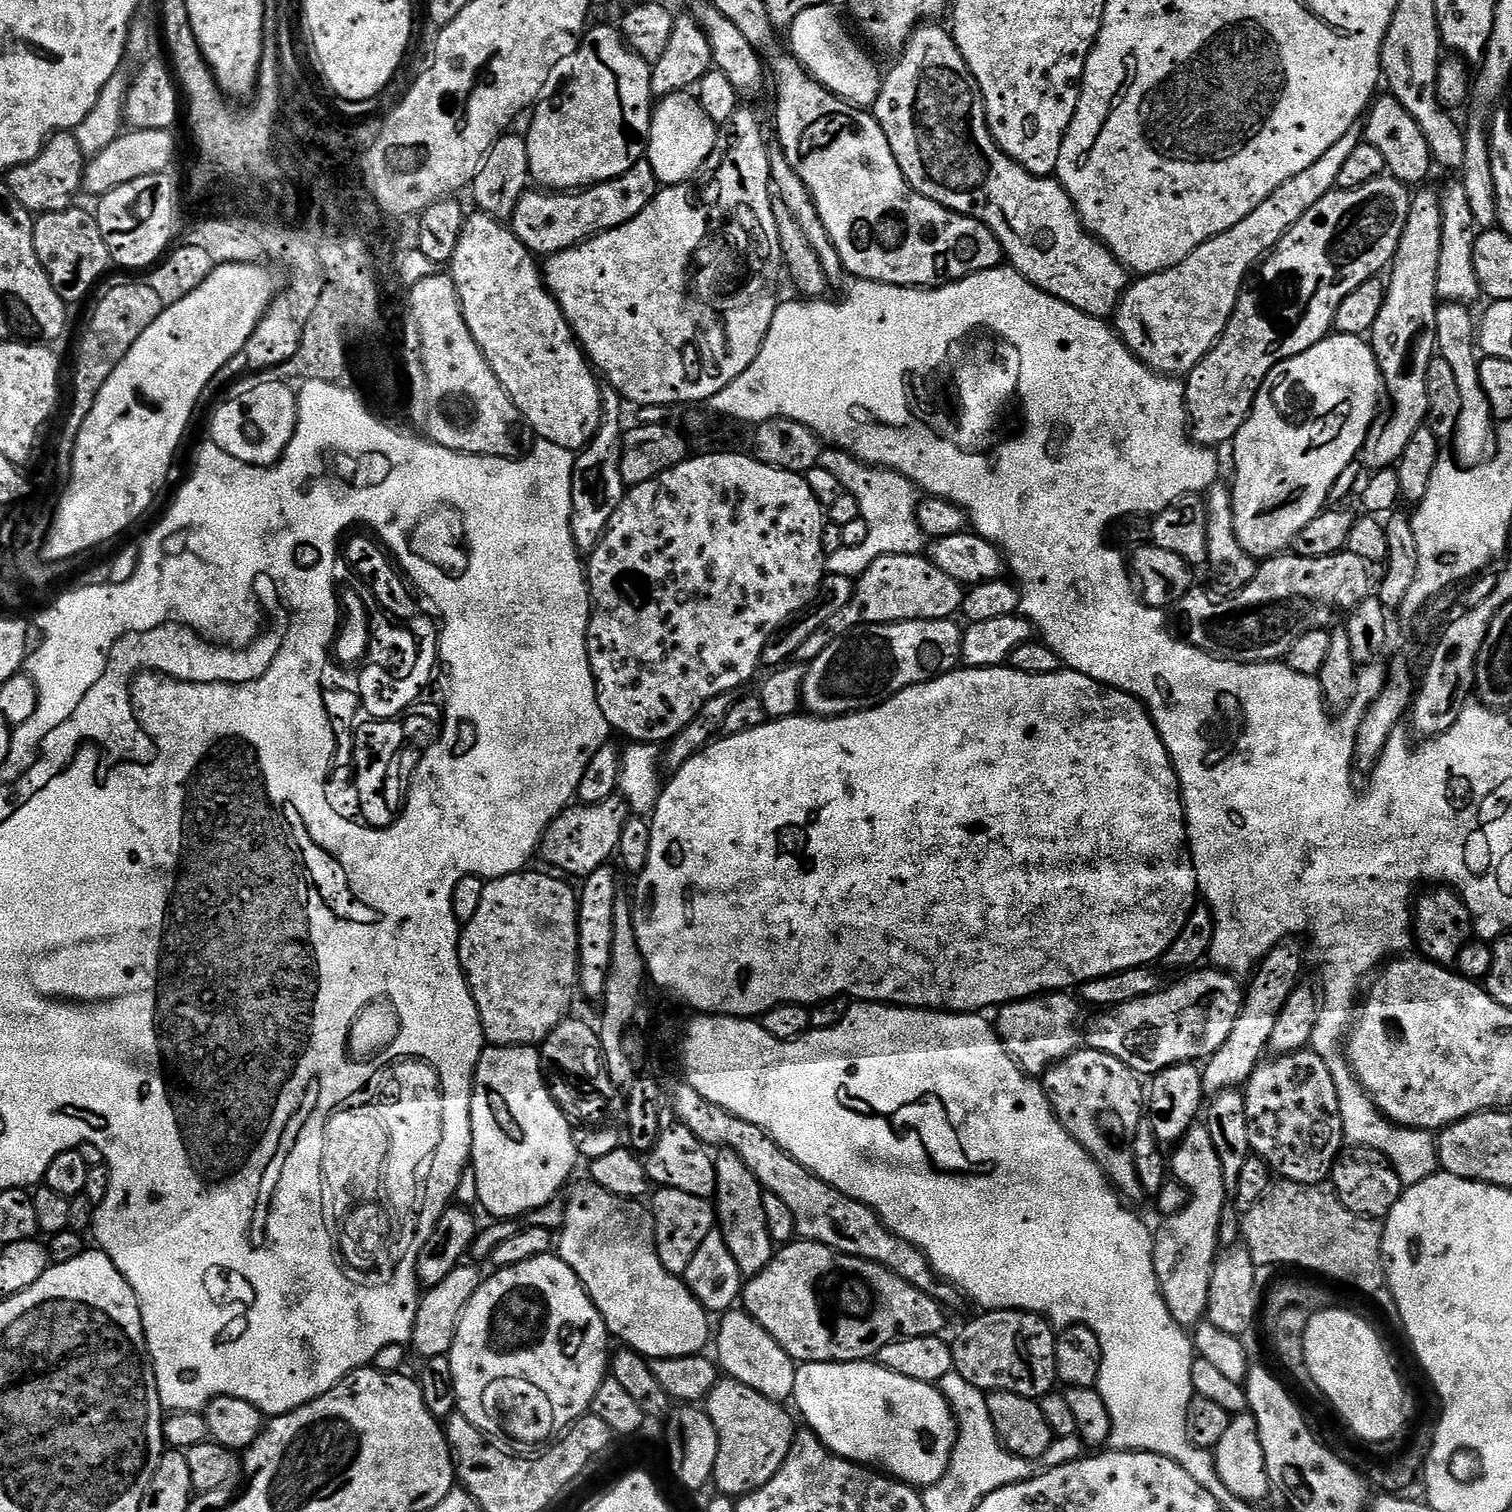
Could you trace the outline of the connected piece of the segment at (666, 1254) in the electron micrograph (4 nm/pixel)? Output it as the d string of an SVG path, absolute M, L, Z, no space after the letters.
M657 1187L651 1193L650 1224L656 1237L658 1258L662 1258L662 1266L670 1270L670 1274L683 1277L690 1266L694 1254L698 1254L698 1246L706 1242L706 1238L717 1227L716 1209L711 1199L694 1197L683 1190Z

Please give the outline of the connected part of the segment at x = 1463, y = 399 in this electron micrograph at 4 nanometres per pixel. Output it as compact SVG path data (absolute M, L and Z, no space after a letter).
M1441 303L1436 310L1436 347L1438 355L1450 362L1454 379L1458 382L1460 409L1456 418L1456 428L1450 443L1456 447L1455 459L1461 465L1471 466L1481 463L1494 440L1494 417L1490 402L1482 390L1480 365L1478 363L1478 324L1462 304Z

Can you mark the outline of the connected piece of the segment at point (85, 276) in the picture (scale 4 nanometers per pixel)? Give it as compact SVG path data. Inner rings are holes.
M73 206L57 212L41 212L35 217L34 250L38 254L38 262L42 262L42 270L46 270L46 278L50 278L50 286L65 302L80 300L100 279L104 271L110 268L112 259L106 250L106 242L102 238L102 230L98 230L98 222L91 211L81 206Z

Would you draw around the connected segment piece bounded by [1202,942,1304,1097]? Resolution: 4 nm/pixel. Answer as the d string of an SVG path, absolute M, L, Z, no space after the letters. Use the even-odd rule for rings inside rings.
M1296 942L1276 945L1276 948L1267 952L1263 960L1256 965L1250 976L1252 985L1247 985L1244 994L1244 1008L1238 1014L1238 1022L1234 1022L1234 1030L1230 1030L1230 1038L1226 1038L1226 1042L1222 1042L1222 1046L1218 1046L1216 1053L1203 1065L1204 1090L1209 1097L1217 1096L1226 1088L1240 1088L1247 1084L1248 1079L1259 1066L1262 1057L1268 1052L1270 1034L1274 1034L1274 1022L1278 1018L1282 1006L1286 1006L1286 998L1290 998L1292 991L1301 983L1300 971L1303 968L1304 956L1300 953L1300 948Z

